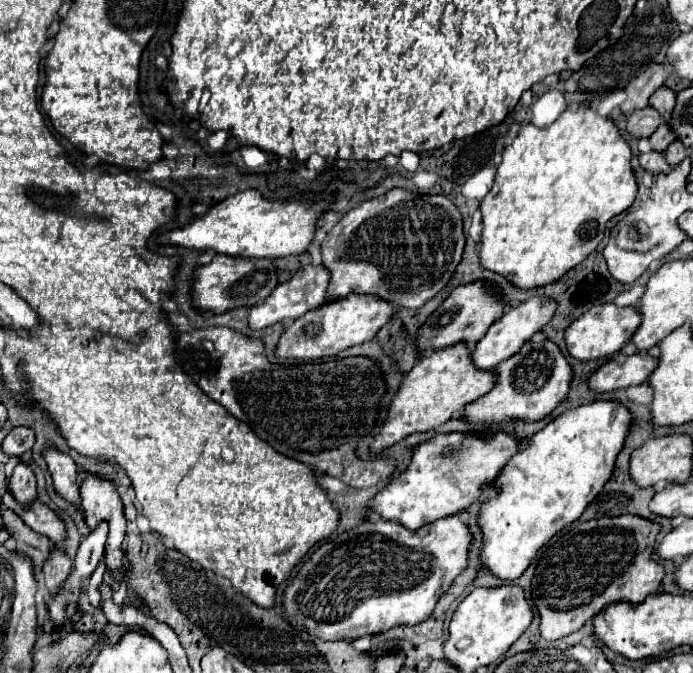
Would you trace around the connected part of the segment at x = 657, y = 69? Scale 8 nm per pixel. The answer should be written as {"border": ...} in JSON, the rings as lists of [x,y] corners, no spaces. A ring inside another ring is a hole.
{"border":[[[662,63],[662,65],[648,65],[638,77],[634,77],[624,89],[626,89],[626,101],[620,105],[620,111],[624,115],[630,115],[632,111],[636,109],[644,109],[648,105],[648,99],[650,95],[662,87],[664,79],[670,75],[672,67],[668,63]]]}

